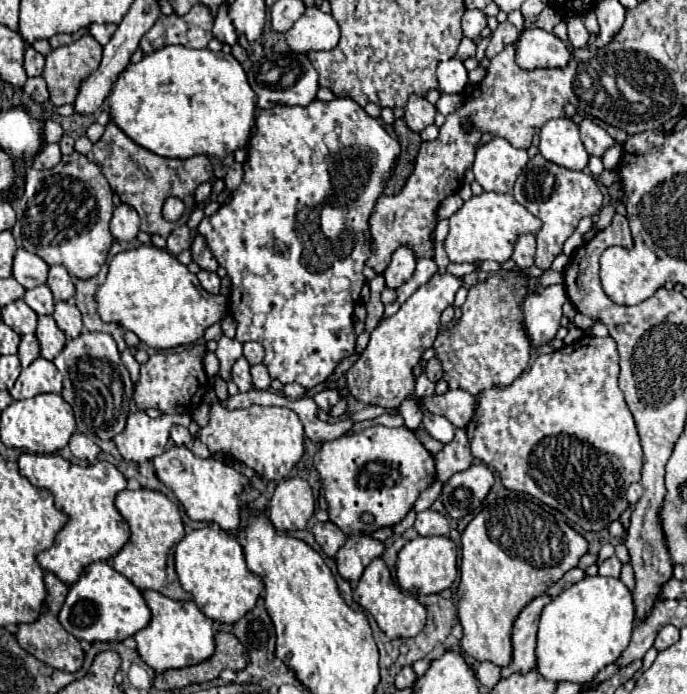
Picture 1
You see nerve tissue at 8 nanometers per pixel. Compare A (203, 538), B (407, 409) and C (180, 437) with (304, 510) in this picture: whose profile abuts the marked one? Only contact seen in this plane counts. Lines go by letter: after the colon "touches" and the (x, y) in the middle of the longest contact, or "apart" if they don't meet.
A: apart
B: apart
C: apart

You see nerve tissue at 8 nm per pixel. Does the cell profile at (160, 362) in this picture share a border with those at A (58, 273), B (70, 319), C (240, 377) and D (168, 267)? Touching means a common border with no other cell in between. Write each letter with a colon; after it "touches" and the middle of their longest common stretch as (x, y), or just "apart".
A: apart
B: apart
C: apart
D: touches (190, 344)

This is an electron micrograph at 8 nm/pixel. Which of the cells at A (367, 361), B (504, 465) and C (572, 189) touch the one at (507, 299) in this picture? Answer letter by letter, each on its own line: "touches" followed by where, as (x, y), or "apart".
A: touches (434, 339)
B: touches (506, 385)
C: touches (536, 249)

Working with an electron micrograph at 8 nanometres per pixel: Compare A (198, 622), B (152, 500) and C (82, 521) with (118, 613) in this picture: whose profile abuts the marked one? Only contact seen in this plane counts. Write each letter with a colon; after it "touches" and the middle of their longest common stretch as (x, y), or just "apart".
A: touches (149, 611)
B: touches (124, 577)
C: touches (85, 567)

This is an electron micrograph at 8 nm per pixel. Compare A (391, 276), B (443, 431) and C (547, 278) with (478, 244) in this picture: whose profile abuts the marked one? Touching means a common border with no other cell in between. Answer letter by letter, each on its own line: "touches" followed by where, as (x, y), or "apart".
A: apart
B: apart
C: apart

